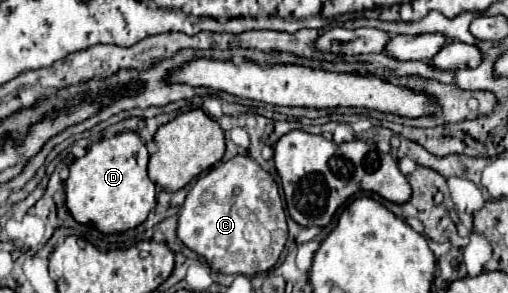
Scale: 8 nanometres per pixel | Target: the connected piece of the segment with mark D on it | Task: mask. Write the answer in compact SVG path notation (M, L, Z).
M126 131L110 139L100 139L88 147L88 153L70 165L70 177L66 181L66 205L78 223L94 223L102 233L120 233L140 225L148 213L156 207L156 185L148 173L148 149L138 133Z

